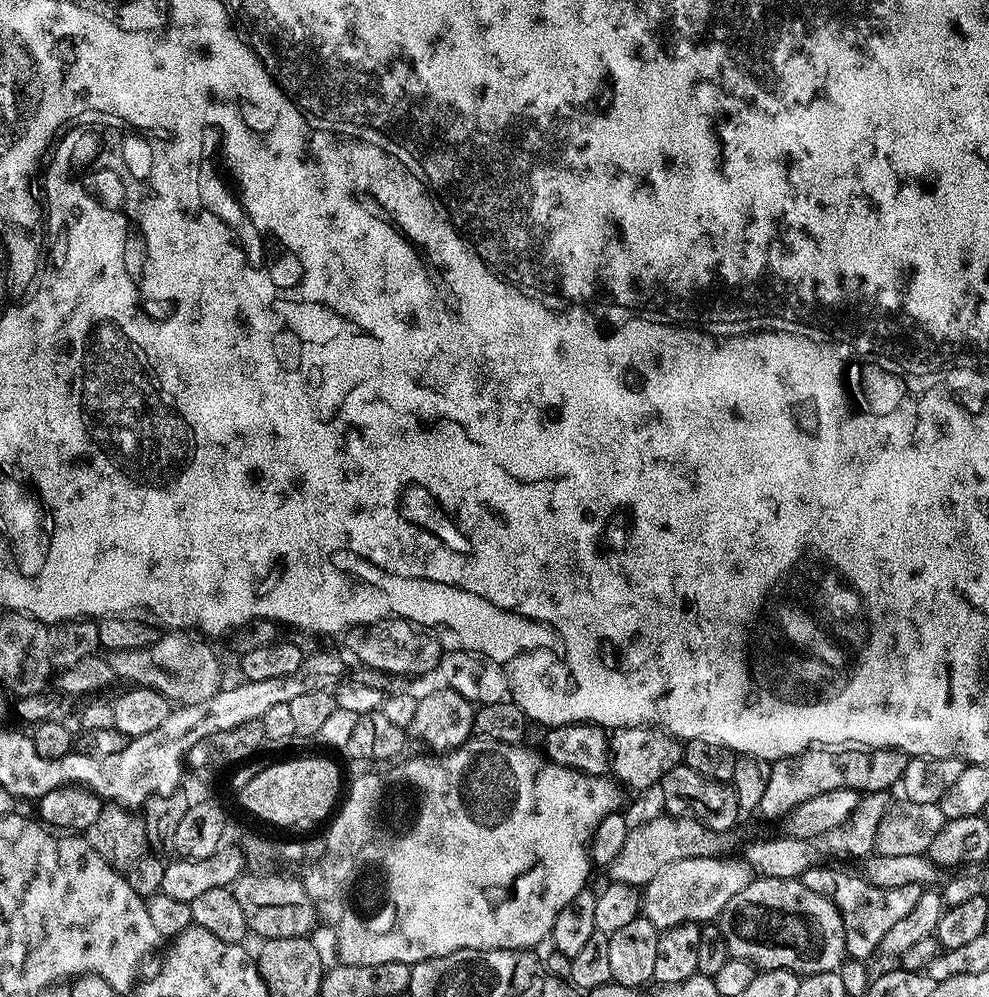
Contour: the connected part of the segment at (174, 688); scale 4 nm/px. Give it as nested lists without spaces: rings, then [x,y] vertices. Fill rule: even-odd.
[[[168,630],[160,635],[158,642],[150,646],[142,646],[138,650],[120,650],[118,652],[107,653],[106,659],[110,666],[114,666],[117,677],[121,681],[137,688],[149,688],[158,690],[169,702],[176,706],[186,704],[201,704],[208,698],[214,698],[216,692],[220,691],[222,681],[220,681],[220,660],[216,657],[216,652],[204,638],[197,638],[184,630]]]

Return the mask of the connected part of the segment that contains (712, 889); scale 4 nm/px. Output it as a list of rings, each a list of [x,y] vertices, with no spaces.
[[[716,856],[682,858],[662,866],[654,878],[644,885],[638,904],[642,915],[657,930],[673,928],[679,924],[699,924],[712,922],[724,911],[726,902],[734,894],[742,894],[746,886],[754,879],[747,864],[736,860],[720,860]]]

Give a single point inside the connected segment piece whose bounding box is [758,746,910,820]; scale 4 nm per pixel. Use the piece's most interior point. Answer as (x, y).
(795, 779)

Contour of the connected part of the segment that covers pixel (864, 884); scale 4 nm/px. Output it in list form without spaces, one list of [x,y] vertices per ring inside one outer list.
[[[810,868],[804,873],[803,882],[808,889],[814,890],[815,893],[822,893],[829,897],[836,908],[840,912],[840,917],[843,920],[844,932],[844,948],[845,953],[852,958],[860,961],[867,961],[868,956],[872,955],[884,943],[886,933],[899,921],[901,918],[906,918],[906,914],[910,914],[910,910],[914,910],[914,906],[918,906],[918,898],[922,891],[921,886],[896,886],[896,887],[878,887],[869,883],[869,881],[860,875],[852,876],[846,874],[842,870],[834,870],[829,878],[824,878],[824,874],[820,870]]]

